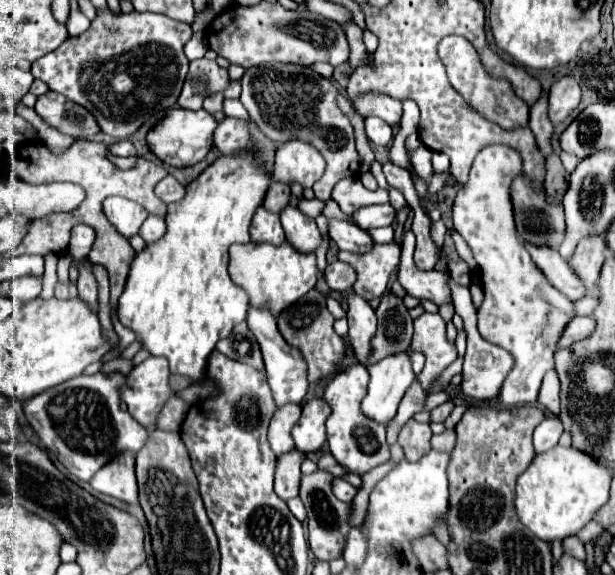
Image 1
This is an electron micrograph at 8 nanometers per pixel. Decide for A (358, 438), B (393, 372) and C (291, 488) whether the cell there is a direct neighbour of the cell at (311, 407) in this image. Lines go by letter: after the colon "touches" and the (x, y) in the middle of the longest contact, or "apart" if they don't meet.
A: touches (325, 419)
B: apart
C: touches (302, 451)

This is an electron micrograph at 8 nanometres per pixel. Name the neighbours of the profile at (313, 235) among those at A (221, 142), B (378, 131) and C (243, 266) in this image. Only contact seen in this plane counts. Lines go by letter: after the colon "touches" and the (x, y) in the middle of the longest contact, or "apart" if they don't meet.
A: apart
B: apart
C: touches (298, 250)

